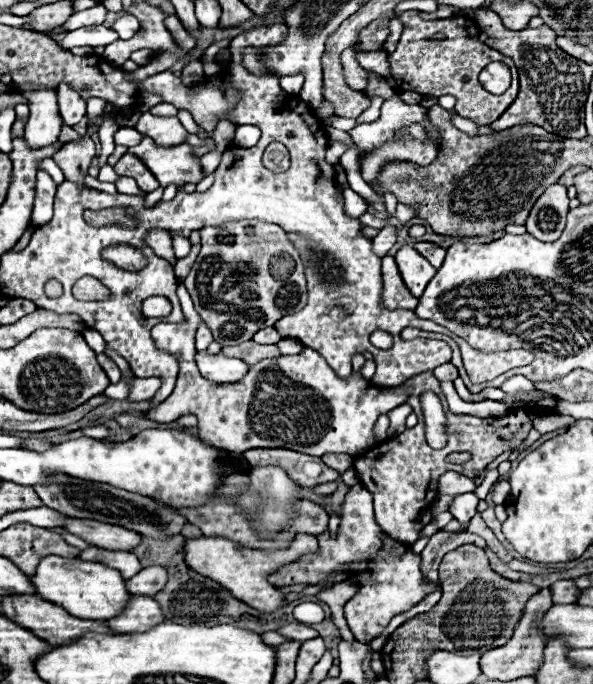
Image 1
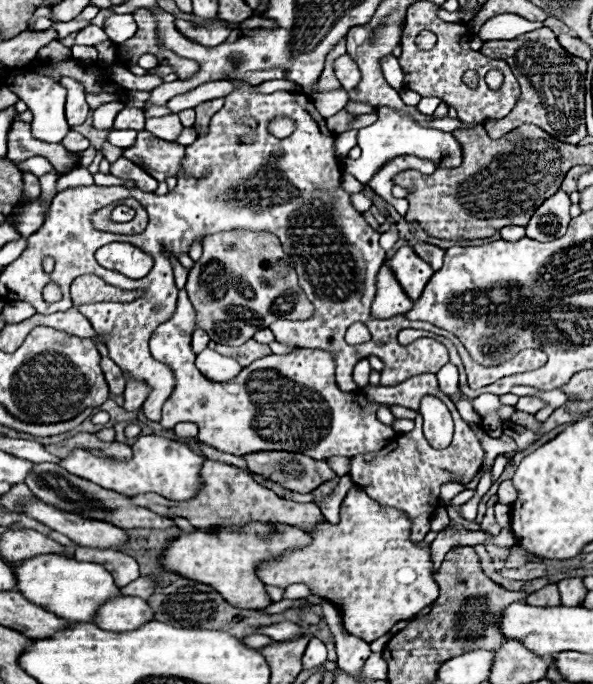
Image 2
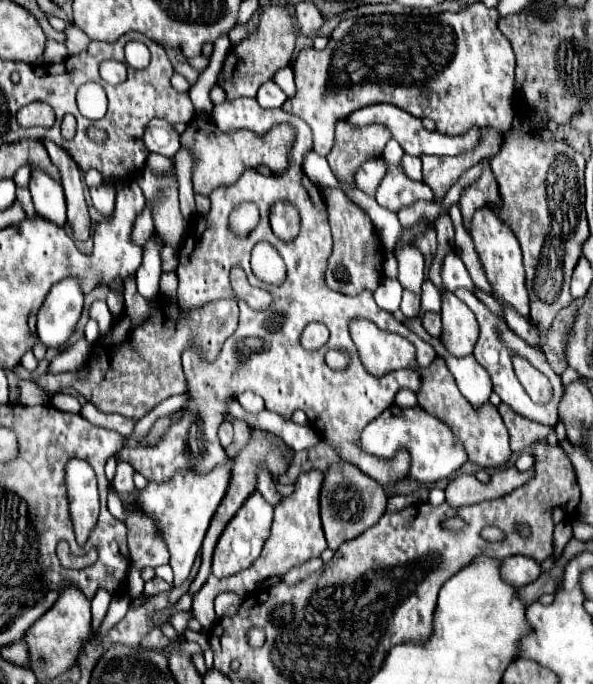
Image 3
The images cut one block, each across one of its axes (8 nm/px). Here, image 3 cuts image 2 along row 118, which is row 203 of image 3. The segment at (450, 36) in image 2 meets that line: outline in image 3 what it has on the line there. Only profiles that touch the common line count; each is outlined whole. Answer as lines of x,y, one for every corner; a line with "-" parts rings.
486,168
486,172
482,174
482,178
476,180
462,194
460,210
462,210
464,226
468,228
468,222
470,222
468,218
472,218
474,210
478,210
480,206
490,206
490,204
498,204
498,202
500,202
500,194
498,194
498,188
496,188
496,180
492,176
492,170

